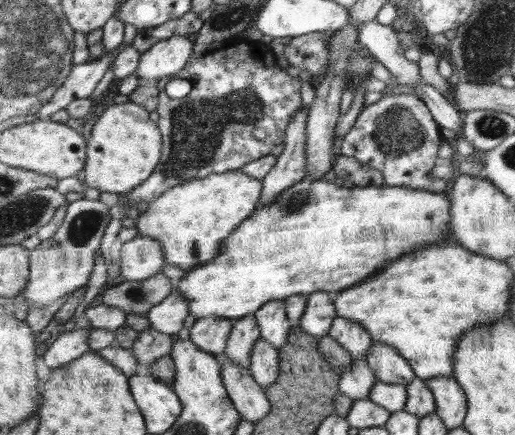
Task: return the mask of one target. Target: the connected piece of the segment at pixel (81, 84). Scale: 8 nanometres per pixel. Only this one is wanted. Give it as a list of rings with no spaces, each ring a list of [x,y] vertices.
[[[110,51],[95,61],[88,60],[76,65],[63,85],[56,90],[51,101],[36,114],[36,118],[50,119],[56,112],[66,109],[70,102],[78,98],[88,98],[109,68],[114,56],[116,54]]]

